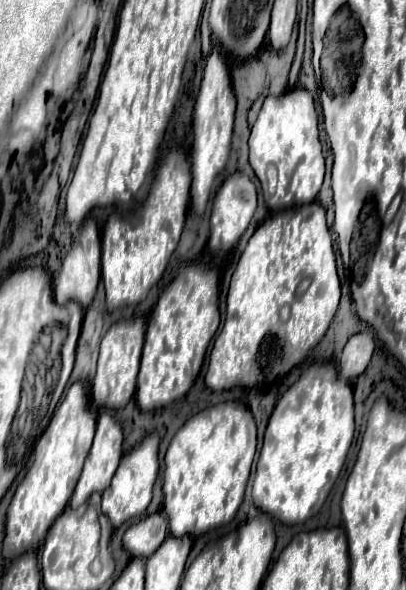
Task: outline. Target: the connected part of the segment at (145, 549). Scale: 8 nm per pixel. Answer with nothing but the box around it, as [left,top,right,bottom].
[123,513,169,559]

